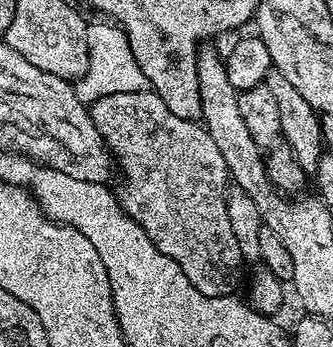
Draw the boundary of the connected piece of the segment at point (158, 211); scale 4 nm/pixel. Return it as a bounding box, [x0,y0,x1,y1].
[89,90,244,297]

